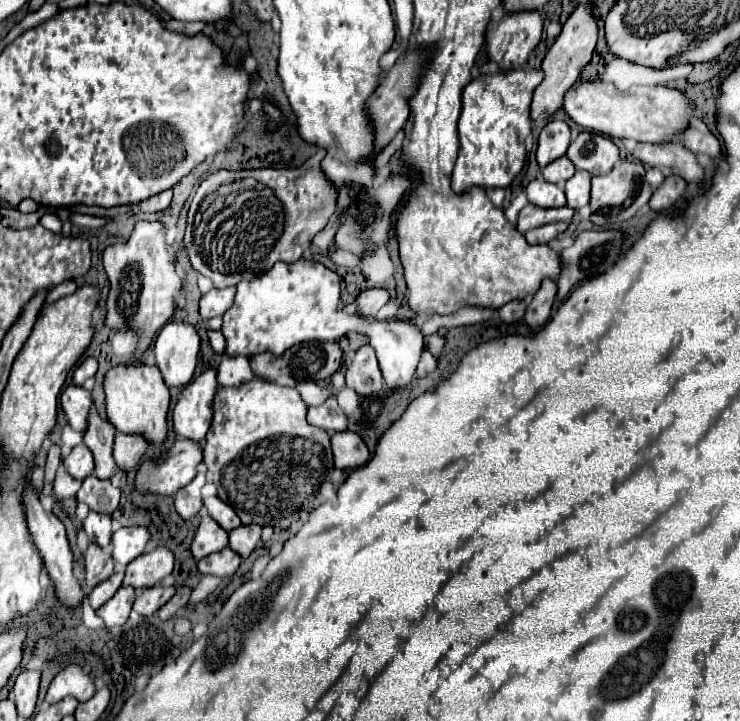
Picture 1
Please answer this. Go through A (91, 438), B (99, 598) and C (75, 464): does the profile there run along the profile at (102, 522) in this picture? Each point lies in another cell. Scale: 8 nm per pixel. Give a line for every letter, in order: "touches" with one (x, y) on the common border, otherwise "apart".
A: apart
B: apart
C: apart

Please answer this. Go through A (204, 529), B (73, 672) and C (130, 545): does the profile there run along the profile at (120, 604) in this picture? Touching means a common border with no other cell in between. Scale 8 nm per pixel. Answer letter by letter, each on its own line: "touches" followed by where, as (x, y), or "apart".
A: apart
B: apart
C: apart

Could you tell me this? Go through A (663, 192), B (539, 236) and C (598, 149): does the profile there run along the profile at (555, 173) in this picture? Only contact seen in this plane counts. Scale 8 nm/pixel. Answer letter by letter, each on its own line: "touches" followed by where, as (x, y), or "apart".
A: apart
B: apart
C: touches (571, 161)

